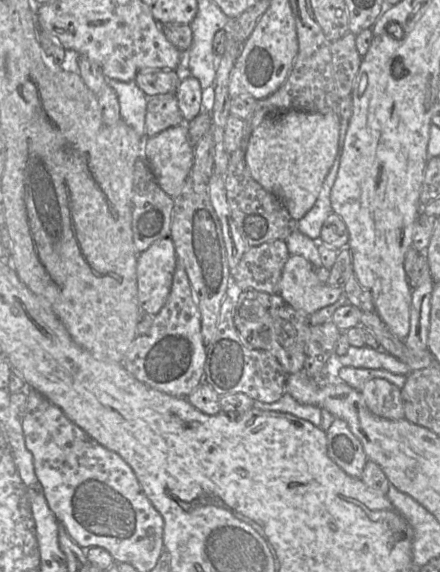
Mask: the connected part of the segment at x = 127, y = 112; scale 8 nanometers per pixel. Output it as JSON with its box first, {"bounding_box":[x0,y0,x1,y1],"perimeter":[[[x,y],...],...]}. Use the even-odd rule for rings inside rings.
{"bounding_box":[106,78,149,139],"perimeter":[[[106,78],[106,83],[117,94],[121,119],[142,139],[149,138],[146,135],[146,112],[149,97],[134,80],[122,82]]]}

